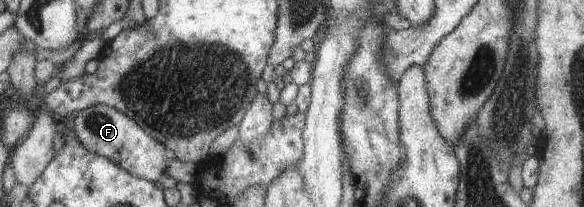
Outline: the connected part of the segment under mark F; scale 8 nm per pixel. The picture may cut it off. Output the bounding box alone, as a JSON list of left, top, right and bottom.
[73,104,174,183]

